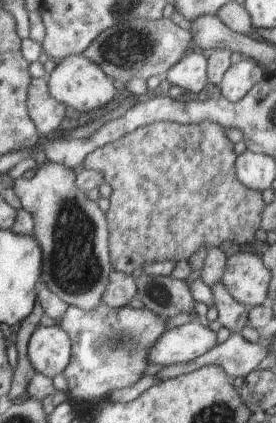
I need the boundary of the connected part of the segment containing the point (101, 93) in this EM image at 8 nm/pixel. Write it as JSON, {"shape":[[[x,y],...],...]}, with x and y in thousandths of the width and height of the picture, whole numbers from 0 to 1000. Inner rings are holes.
{"shape":[[[297,125],[236,132],[228,142],[207,147],[192,170],[167,184],[185,227],[210,241],[257,251],[286,265],[351,260],[351,255],[395,246],[402,236],[420,232],[424,208],[409,203],[409,191],[344,147],[319,142]]]}

